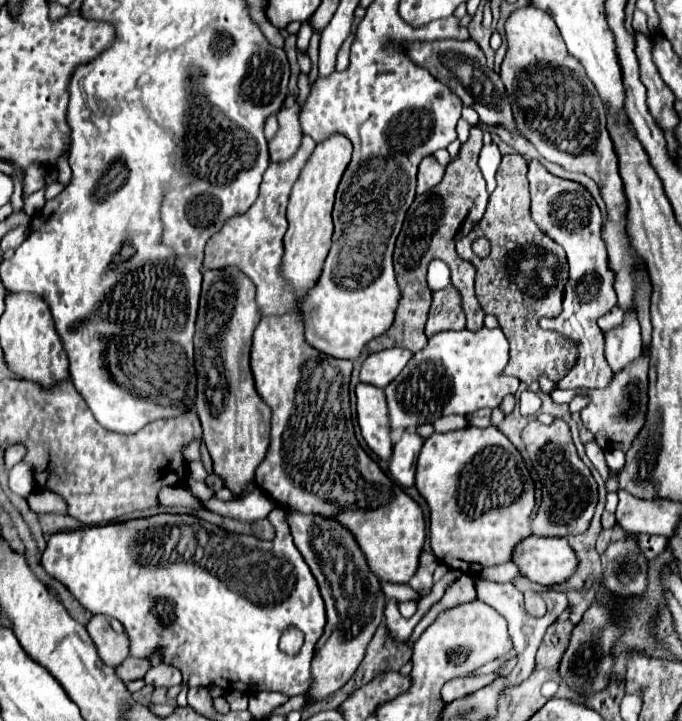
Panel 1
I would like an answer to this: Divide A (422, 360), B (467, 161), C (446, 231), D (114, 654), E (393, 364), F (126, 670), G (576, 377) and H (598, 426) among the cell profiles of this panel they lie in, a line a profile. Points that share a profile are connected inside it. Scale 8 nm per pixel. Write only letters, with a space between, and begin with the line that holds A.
A
B C
D
E
F
G
H

